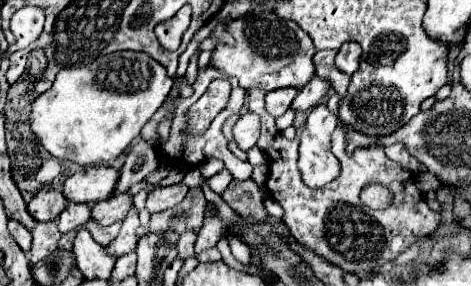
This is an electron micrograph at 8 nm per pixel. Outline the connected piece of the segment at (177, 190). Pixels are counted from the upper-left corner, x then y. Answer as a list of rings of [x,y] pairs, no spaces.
[[[182,182],[176,186],[168,186],[168,188],[156,188],[150,192],[150,196],[146,200],[146,208],[150,214],[172,208],[184,200],[186,192],[188,192],[188,186]]]

